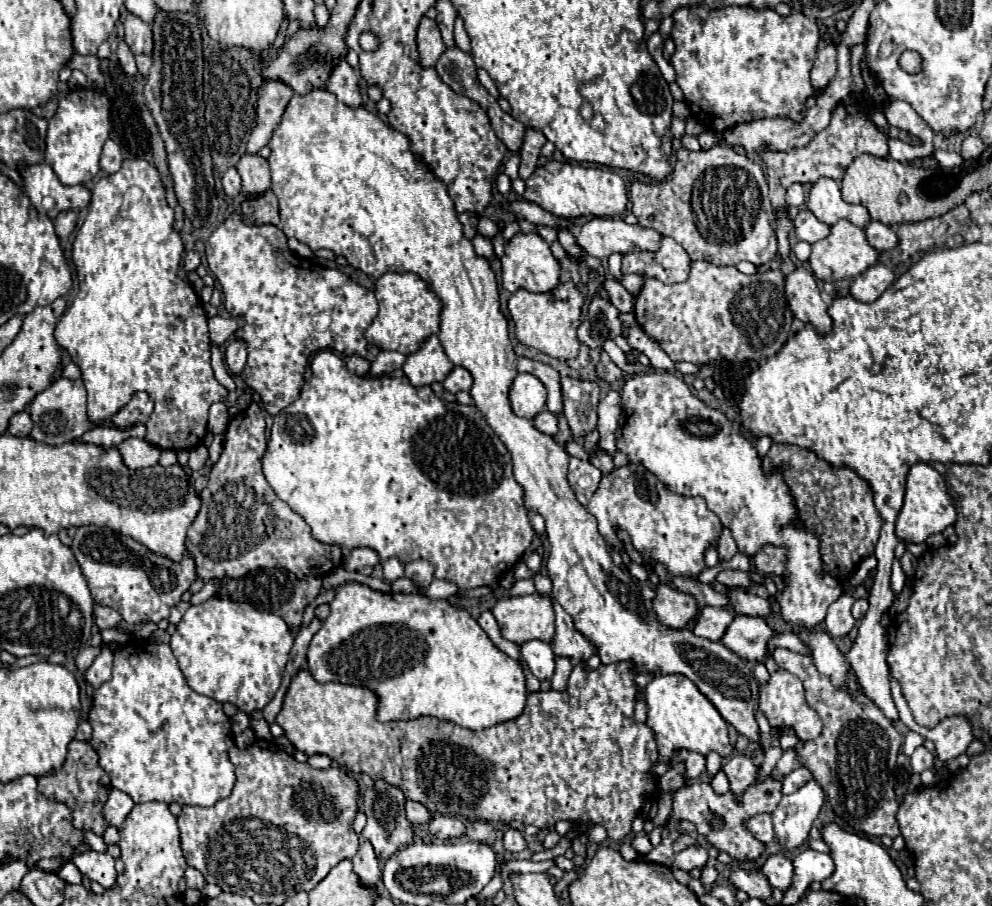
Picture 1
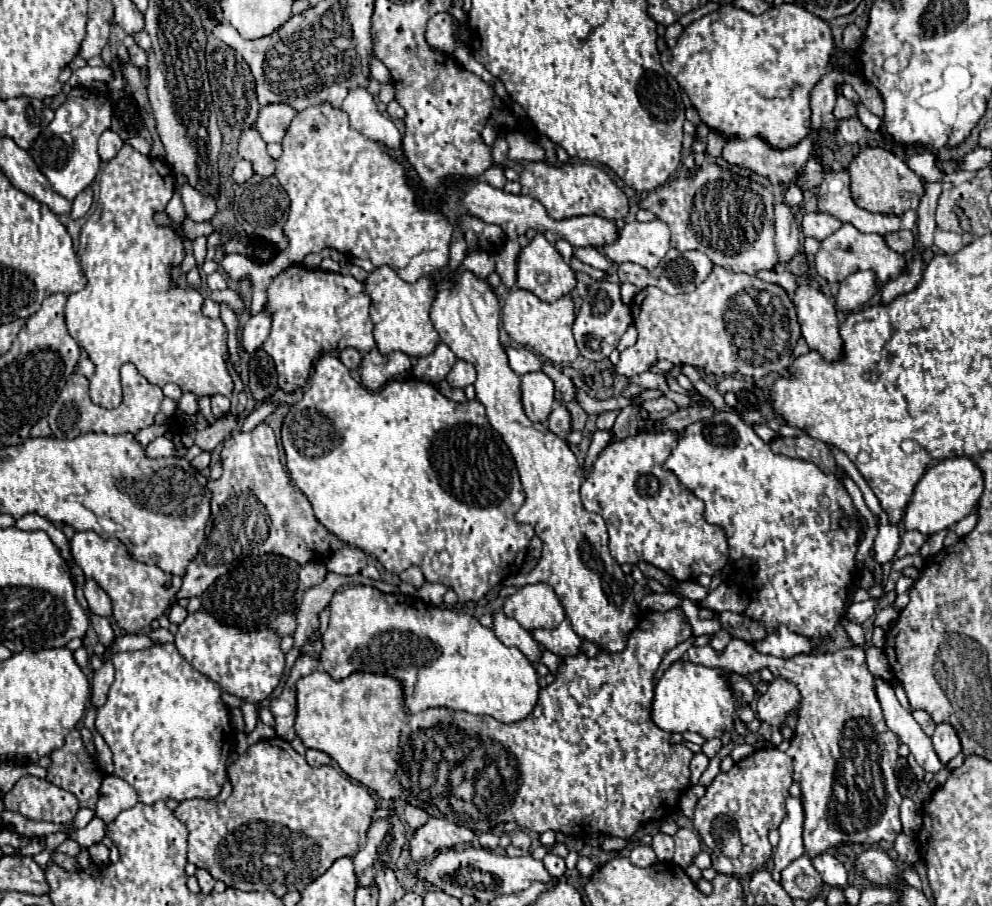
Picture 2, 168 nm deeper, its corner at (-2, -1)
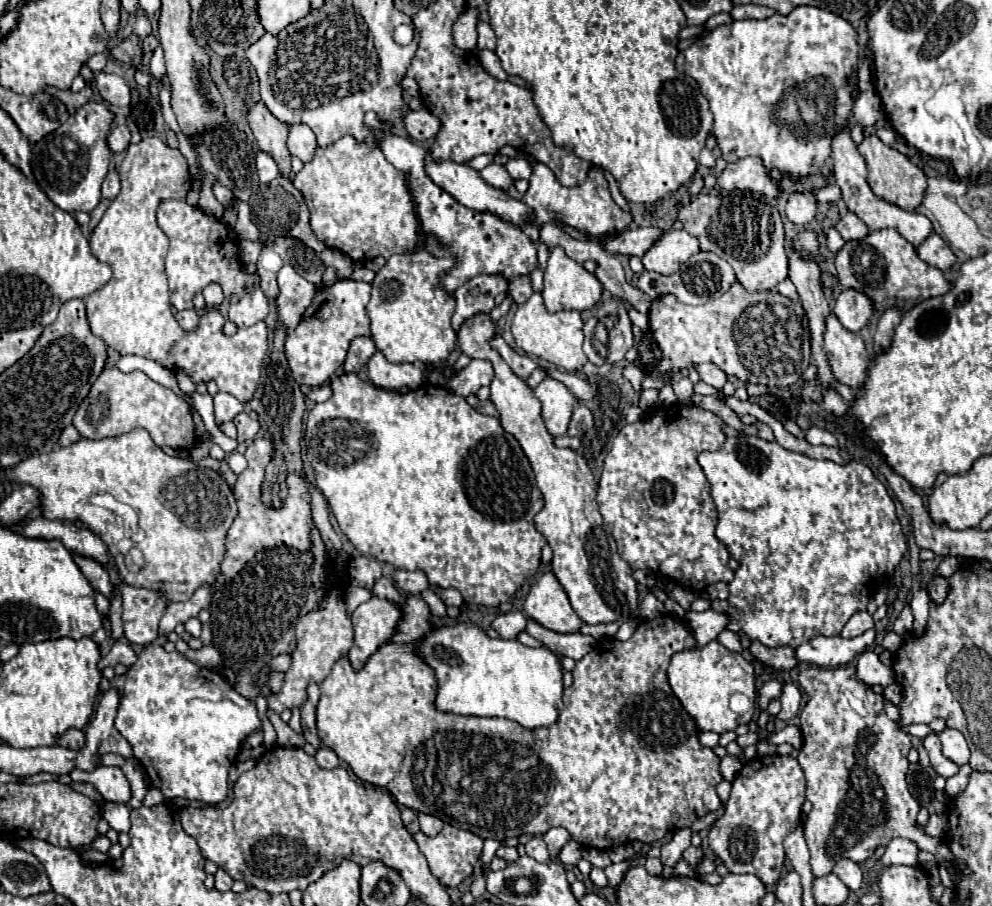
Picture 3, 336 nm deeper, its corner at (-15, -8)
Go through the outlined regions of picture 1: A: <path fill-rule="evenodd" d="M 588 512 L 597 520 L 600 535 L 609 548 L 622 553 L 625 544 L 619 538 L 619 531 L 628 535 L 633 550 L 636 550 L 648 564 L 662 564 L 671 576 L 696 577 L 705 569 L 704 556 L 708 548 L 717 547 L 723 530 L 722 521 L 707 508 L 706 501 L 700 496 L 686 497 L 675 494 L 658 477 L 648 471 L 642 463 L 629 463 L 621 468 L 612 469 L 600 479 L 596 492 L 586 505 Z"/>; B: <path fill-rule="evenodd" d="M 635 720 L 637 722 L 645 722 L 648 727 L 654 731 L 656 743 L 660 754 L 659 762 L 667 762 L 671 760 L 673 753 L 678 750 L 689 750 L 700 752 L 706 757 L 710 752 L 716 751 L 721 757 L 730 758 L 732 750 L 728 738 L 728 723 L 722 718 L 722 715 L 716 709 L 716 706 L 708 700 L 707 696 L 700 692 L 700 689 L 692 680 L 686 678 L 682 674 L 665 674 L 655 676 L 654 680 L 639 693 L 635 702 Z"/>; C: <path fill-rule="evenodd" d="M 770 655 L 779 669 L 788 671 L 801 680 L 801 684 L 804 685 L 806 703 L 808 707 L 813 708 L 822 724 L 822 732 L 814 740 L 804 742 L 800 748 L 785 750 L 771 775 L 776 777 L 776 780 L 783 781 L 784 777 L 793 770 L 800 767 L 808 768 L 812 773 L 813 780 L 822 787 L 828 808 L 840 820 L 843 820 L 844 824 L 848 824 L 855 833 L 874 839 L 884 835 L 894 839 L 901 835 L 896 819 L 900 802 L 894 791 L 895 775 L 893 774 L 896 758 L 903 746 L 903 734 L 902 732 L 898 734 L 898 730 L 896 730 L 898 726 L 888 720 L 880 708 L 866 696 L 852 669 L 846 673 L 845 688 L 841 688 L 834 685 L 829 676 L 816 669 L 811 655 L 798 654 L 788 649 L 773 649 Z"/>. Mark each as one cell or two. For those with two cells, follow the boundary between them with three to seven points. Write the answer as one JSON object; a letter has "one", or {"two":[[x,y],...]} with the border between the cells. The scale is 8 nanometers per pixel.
{"A":"one","B":{"two":[[643,691],[642,696],[647,708],[647,722]]},"C":"one"}

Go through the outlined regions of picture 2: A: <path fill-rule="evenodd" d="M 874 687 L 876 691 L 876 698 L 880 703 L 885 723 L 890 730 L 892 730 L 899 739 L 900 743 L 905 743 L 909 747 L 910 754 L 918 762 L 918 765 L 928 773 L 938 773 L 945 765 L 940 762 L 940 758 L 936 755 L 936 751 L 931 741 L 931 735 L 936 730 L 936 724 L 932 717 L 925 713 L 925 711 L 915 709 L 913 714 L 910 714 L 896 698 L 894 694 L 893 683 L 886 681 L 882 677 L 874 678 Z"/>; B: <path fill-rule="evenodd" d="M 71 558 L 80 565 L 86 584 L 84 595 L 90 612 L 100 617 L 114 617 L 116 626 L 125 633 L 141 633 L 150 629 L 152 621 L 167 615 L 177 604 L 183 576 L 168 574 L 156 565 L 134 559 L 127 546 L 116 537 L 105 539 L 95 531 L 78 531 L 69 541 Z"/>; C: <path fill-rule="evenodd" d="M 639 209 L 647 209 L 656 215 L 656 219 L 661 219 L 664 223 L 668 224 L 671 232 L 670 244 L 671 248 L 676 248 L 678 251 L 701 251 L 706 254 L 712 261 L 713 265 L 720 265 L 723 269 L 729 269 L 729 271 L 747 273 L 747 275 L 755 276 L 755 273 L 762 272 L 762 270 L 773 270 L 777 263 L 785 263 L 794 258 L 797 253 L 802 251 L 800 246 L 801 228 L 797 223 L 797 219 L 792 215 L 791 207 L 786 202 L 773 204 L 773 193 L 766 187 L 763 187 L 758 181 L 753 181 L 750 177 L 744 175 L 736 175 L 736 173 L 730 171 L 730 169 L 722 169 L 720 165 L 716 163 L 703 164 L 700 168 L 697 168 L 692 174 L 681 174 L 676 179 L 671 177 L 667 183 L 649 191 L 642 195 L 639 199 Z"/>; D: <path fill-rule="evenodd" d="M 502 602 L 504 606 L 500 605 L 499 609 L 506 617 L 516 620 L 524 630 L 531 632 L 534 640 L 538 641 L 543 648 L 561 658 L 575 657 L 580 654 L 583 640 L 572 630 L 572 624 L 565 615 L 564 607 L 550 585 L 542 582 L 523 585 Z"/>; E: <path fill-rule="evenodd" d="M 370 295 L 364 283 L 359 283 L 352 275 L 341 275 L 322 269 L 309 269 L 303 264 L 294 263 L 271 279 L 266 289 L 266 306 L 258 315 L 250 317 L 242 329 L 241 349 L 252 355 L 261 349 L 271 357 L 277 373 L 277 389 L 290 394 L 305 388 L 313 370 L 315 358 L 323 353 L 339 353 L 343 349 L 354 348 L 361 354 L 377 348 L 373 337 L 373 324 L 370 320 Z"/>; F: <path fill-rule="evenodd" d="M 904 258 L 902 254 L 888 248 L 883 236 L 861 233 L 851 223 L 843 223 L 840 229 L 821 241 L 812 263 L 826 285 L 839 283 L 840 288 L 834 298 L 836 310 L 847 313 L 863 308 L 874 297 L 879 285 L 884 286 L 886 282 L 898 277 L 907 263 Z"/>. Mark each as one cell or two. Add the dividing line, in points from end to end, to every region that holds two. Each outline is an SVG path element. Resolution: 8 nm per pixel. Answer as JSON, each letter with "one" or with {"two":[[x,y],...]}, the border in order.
{"A":{"two":[[913,714],[915,722],[930,737]]},"B":{"two":[[86,579],[92,579],[107,594],[111,601],[113,616]]},"C":{"two":[[773,204],[774,244],[779,261]]},"D":{"two":[[566,618],[554,628],[538,628],[531,632]]},"E":{"two":[[265,307],[270,318],[270,328],[260,348]]},"F":{"two":[[839,283],[857,270],[870,269],[875,274],[876,281],[879,284]]}}

